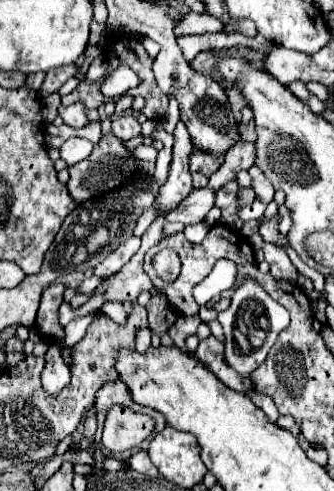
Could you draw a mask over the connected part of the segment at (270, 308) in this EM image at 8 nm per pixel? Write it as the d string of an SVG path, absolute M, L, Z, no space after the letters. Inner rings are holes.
M251 277L243 279L243 283L231 297L231 307L219 313L217 319L225 333L225 361L243 377L249 377L265 361L269 349L279 337L279 331L287 329L289 323L287 311L277 301L273 301L265 293L265 289Z

